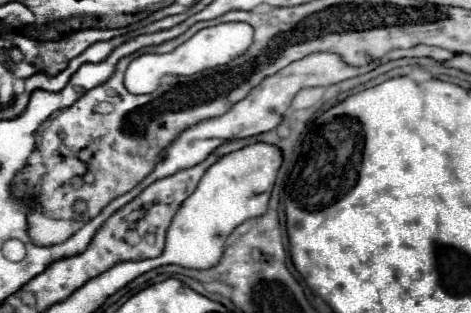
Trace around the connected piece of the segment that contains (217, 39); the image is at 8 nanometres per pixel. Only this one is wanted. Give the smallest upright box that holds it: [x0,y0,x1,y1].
[126,23,254,87]

